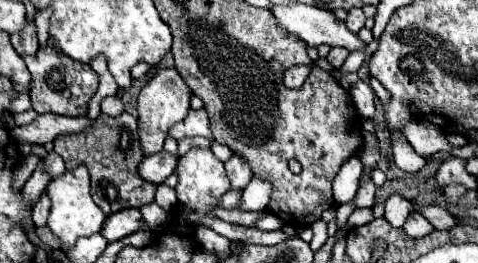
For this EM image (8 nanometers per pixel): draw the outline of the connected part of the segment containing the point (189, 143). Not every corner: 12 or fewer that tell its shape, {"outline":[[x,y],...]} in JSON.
{"outline":[[203,137],[184,138],[178,142],[182,157],[193,147],[209,147]]}

